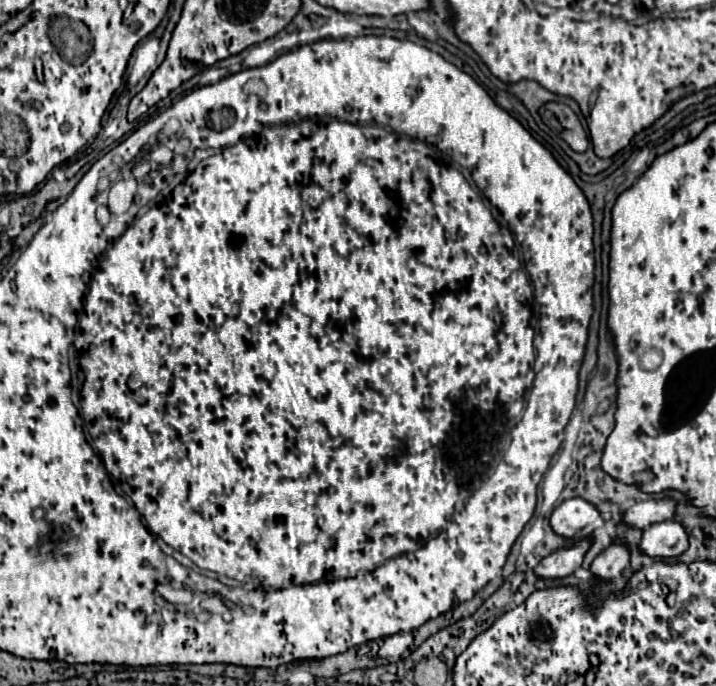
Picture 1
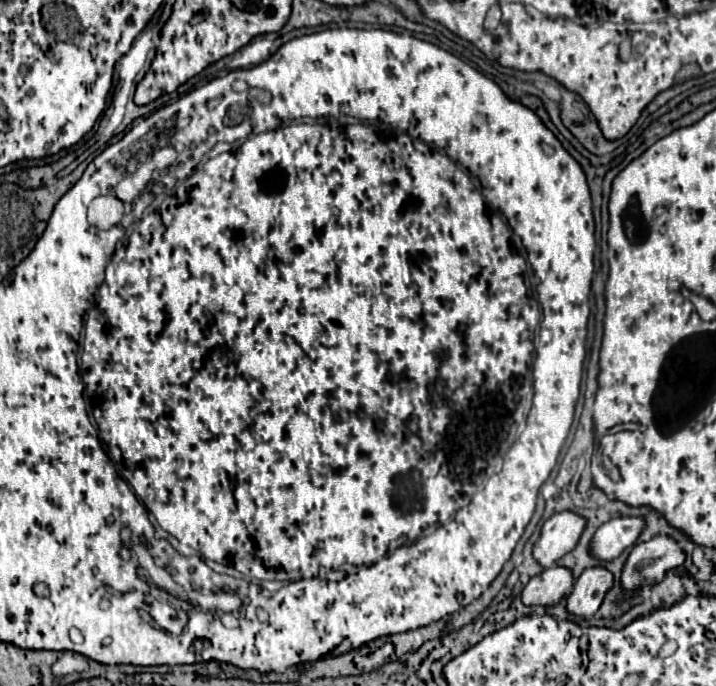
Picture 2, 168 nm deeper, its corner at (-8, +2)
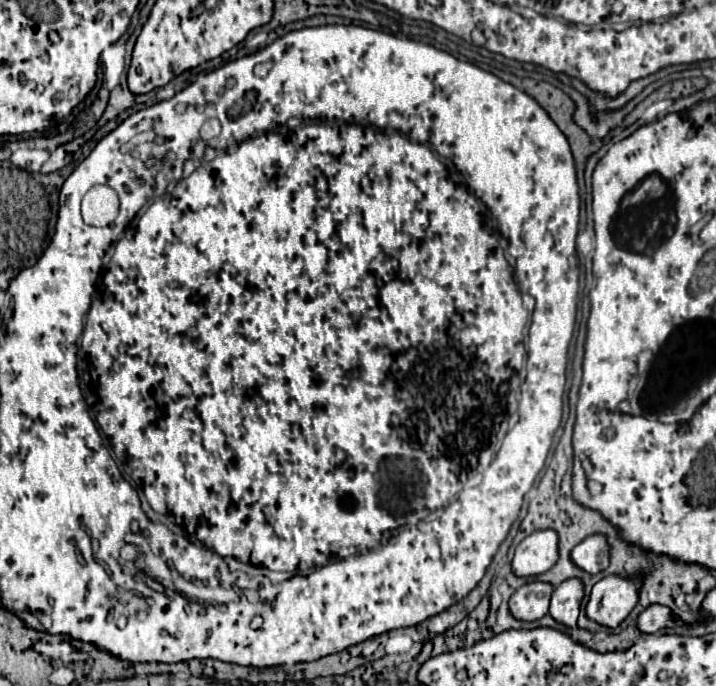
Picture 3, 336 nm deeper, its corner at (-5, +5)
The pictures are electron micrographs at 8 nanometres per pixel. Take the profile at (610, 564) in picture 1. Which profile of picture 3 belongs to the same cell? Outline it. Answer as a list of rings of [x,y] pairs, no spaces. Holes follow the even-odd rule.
[[[566,579],[560,583],[552,595],[550,601],[550,615],[564,623],[566,627],[576,627],[578,615],[580,615],[580,603],[584,599],[584,583],[582,579]]]

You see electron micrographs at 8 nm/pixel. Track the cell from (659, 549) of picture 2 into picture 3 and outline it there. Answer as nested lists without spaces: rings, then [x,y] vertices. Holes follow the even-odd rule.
[[[608,575],[600,579],[590,593],[586,615],[600,625],[616,627],[638,603],[642,579],[642,575],[630,575],[628,579],[620,575]]]

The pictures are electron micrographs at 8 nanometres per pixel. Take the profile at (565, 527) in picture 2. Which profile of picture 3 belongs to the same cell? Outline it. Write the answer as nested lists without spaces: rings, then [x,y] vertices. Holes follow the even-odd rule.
[[[540,529],[528,535],[514,553],[512,569],[518,577],[540,575],[558,561],[558,535],[554,529]]]

